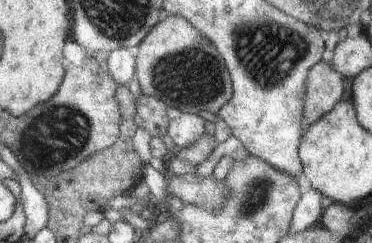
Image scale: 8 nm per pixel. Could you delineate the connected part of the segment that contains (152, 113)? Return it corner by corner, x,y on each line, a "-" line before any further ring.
142,95
135,102
137,114
134,116
138,128
142,128
154,137
163,137
168,132
170,119
167,104
160,99

